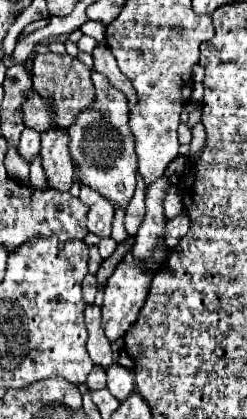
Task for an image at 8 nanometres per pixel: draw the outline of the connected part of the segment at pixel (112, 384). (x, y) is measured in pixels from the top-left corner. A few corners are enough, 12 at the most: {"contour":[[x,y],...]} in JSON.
{"contour":[[113,363],[107,389],[123,401],[135,389],[129,369]]}

